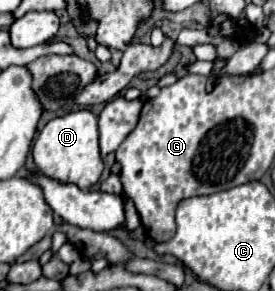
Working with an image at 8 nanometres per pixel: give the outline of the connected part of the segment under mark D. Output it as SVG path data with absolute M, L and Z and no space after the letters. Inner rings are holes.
M77 110L53 118L45 124L33 144L33 160L39 172L43 172L47 178L59 180L63 184L77 184L81 190L89 190L95 182L99 182L103 172L97 118L89 110Z

